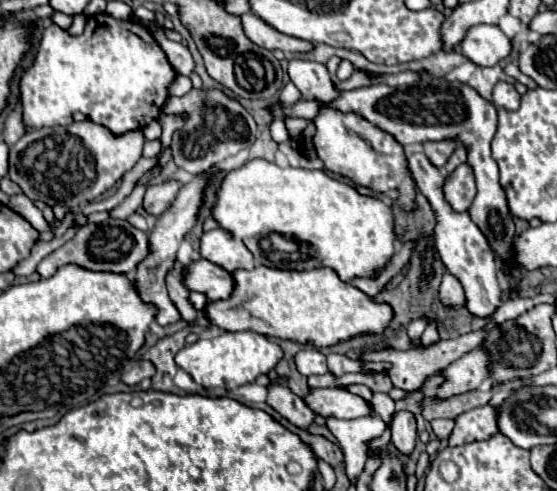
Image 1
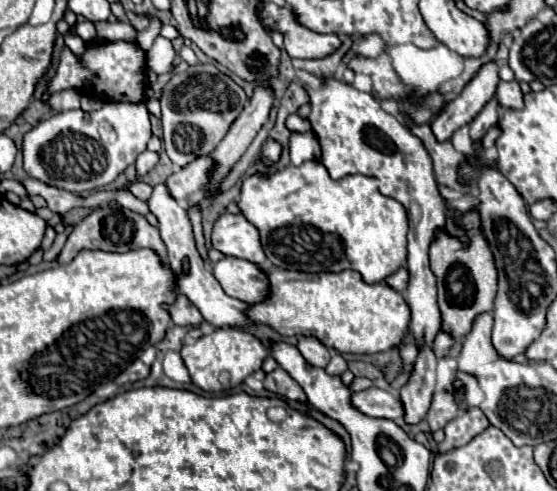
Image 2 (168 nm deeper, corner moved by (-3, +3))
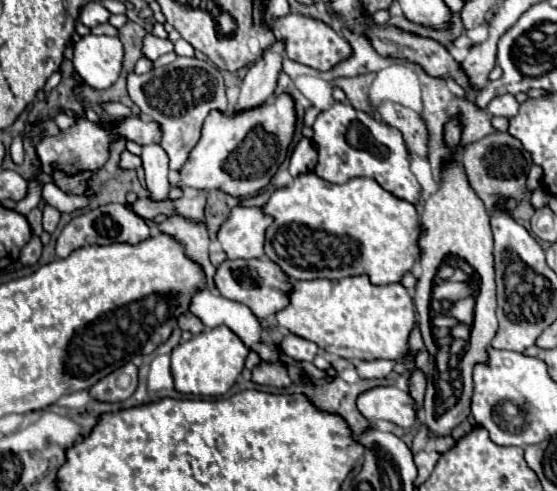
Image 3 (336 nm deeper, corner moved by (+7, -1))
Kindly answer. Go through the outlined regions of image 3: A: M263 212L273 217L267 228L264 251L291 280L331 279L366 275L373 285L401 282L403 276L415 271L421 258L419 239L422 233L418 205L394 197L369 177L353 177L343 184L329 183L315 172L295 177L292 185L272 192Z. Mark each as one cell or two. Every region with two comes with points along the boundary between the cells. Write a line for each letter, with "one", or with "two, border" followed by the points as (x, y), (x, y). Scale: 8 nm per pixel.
A: one

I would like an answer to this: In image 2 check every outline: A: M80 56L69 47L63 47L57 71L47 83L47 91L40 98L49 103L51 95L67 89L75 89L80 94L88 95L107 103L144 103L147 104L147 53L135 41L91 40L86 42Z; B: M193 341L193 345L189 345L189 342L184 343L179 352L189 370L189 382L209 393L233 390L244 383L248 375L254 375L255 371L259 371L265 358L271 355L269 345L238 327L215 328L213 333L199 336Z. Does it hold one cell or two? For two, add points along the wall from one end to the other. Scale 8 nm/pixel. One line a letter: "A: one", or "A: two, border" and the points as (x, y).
A: one
B: one

